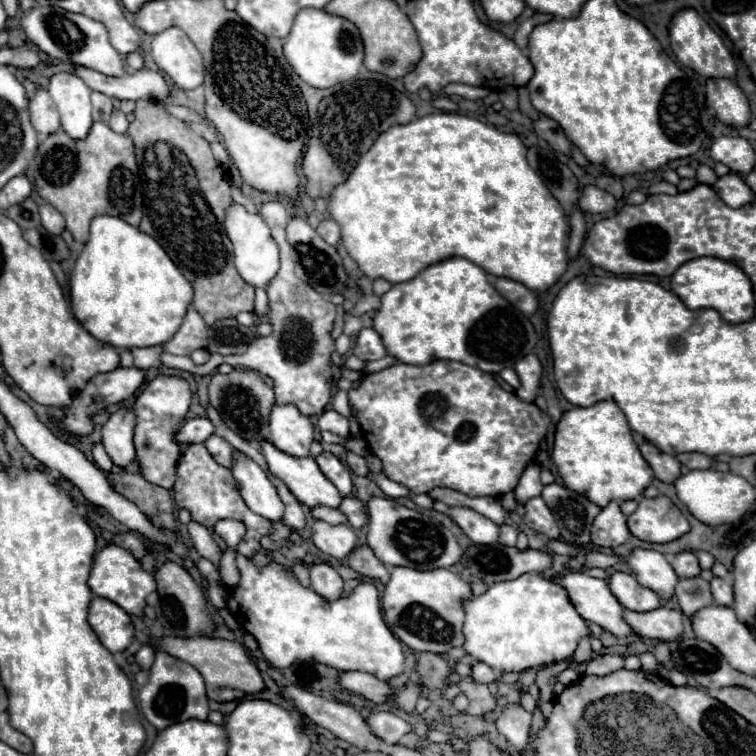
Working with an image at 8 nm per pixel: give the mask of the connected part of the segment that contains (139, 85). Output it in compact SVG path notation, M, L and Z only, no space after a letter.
M77 68L79 78L93 90L99 90L113 98L127 100L165 100L169 96L169 86L159 72L141 68L125 76L105 76L89 68Z

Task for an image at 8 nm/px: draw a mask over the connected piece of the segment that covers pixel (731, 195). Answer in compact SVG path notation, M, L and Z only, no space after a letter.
M735 172L719 176L717 182L713 184L713 188L715 188L715 192L719 192L719 198L731 208L741 208L743 204L755 202L753 192L745 184L745 180Z

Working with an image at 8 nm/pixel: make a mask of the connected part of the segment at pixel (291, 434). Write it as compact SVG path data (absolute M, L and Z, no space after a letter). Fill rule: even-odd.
M273 402L269 416L269 440L281 452L303 458L309 456L313 442L313 424L295 404Z

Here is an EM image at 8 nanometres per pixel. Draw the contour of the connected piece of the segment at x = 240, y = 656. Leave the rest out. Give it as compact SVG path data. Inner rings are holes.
M163 636L163 638L155 640L155 648L197 668L199 674L207 682L207 696L211 700L217 700L217 702L239 700L247 694L257 694L265 688L257 666L249 660L245 648L239 642L221 640L221 638L213 638L213 636L193 636L193 640L181 638L181 636ZM193 640L199 640L199 642L193 642ZM199 662L205 662L205 664L199 666Z

